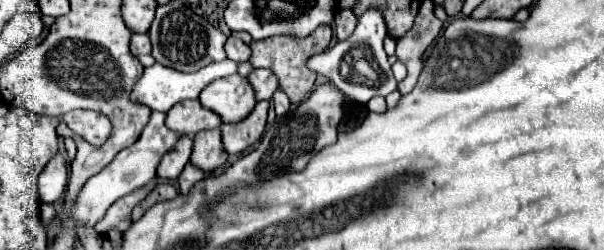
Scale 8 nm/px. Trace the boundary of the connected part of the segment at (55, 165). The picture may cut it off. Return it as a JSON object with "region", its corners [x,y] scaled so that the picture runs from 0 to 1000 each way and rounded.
{"region":[[[94,612],[65,700],[65,796],[71,812],[91,812],[98,788],[104,788],[111,708],[111,628]]]}

